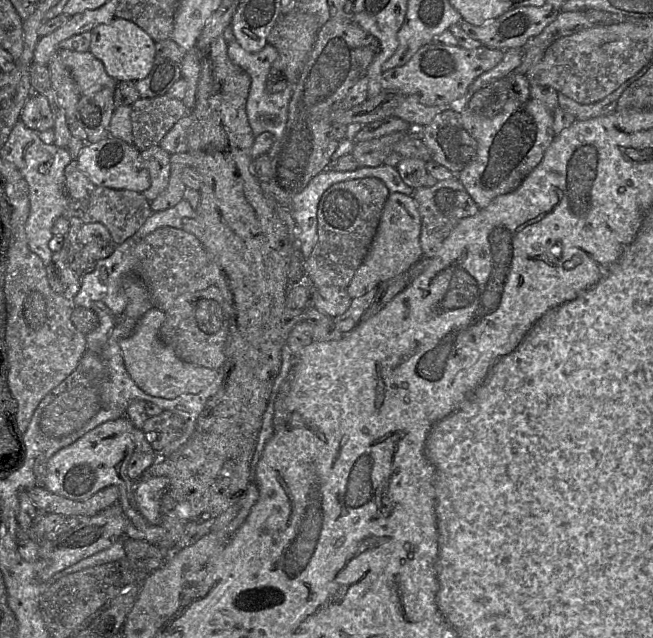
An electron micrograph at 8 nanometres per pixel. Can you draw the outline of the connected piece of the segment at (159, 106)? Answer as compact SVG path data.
M167 93L151 98L139 98L131 105L133 144L143 151L160 144L173 125L189 111L183 100Z

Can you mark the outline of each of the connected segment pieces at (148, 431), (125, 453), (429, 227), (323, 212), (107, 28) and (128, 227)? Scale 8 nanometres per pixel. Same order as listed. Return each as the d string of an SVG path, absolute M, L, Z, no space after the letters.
M163 410L158 415L148 417L142 430L154 452L159 453L167 445L183 435L185 422L178 414Z
M123 416L99 425L72 444L57 451L49 459L47 464L45 488L54 494L64 496L71 500L85 501L105 487L111 485L117 486L120 491L119 505L125 516L139 529L149 526L150 524L141 515L136 504L134 493L135 482L127 476L127 466L135 451L135 444L132 439L133 428L134 425L131 421L126 416Z
M457 177L440 180L431 187L419 187L414 190L413 198L421 217L420 244L424 258L435 257L457 223L480 210Z
M375 177L352 179L330 186L322 195L317 210L317 243L305 261L305 282L312 288L335 286L346 289L369 251L377 232L390 191Z
M116 17L91 30L89 52L103 63L107 74L117 82L135 82L145 78L156 56L155 41L145 31L129 20Z
M97 186L88 201L82 222L102 223L116 245L134 235L153 212L150 202L141 192L128 189Z

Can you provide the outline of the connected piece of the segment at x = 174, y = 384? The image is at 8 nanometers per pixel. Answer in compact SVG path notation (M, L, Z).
M152 306L138 320L131 335L120 340L119 344L126 370L141 390L151 396L175 399L206 388L215 380L218 371L181 360L171 347L163 343L159 331L165 318L166 312Z

